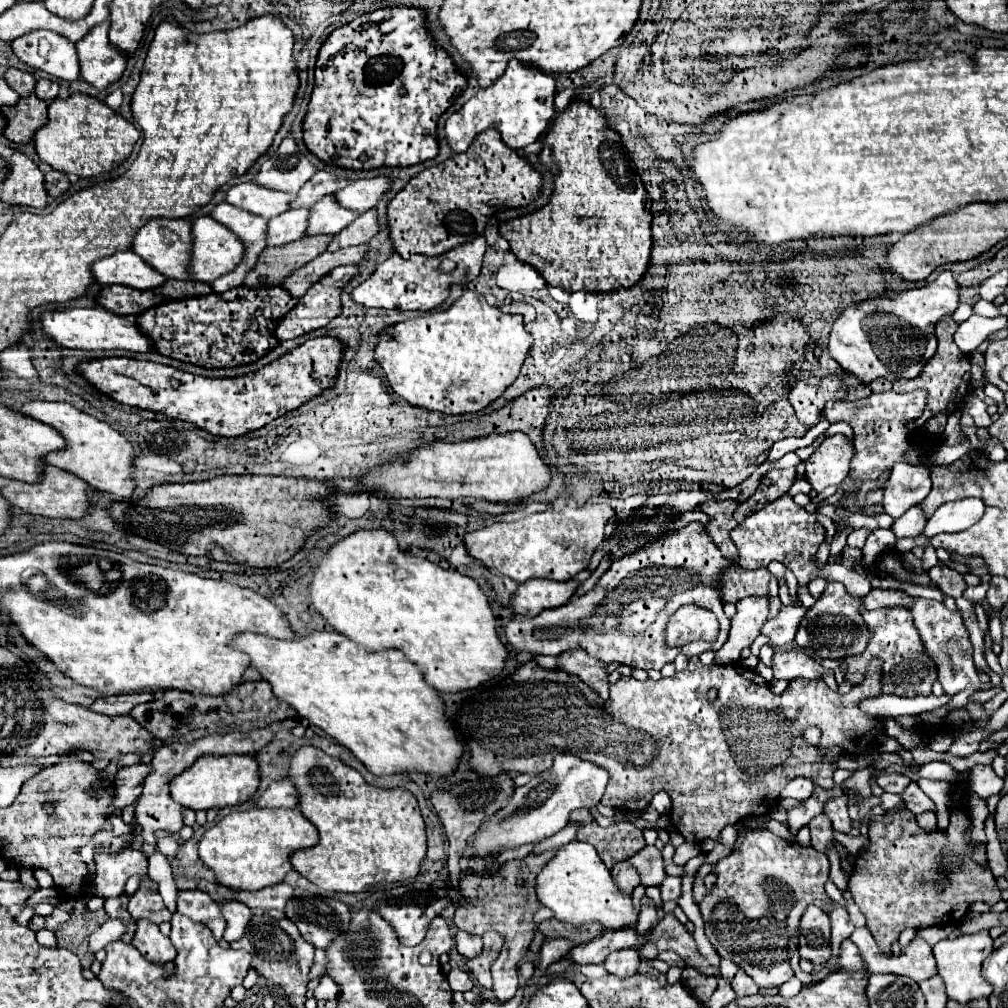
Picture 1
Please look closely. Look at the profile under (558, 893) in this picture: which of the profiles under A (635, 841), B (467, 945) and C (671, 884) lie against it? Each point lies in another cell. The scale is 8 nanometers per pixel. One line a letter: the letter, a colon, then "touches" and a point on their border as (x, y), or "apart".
A: touches (595, 851)
B: apart
C: apart

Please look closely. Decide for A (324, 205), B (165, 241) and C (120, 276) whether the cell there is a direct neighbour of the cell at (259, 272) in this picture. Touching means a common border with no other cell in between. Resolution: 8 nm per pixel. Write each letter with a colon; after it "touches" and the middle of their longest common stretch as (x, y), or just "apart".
A: touches (319, 234)
B: apart
C: apart

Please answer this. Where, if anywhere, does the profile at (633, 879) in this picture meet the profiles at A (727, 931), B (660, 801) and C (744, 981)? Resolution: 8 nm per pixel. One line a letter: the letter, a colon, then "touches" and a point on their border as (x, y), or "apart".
A: apart
B: apart
C: apart

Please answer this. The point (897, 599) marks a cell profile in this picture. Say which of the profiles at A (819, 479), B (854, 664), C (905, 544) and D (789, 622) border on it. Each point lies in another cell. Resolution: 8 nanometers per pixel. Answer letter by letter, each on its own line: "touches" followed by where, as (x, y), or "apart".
A: apart
B: touches (888, 608)
C: apart
D: apart

